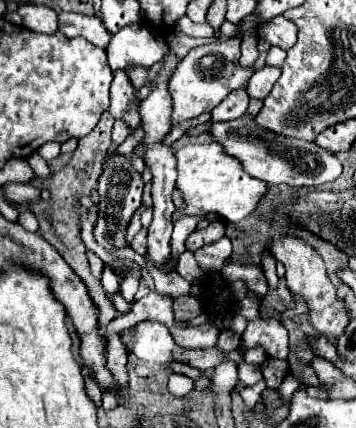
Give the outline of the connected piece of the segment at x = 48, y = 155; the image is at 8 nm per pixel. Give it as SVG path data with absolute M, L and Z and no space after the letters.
M47 143L47 145L43 145L37 153L45 159L45 161L51 161L51 159L55 159L57 155L59 155L59 149L61 149L61 143Z

